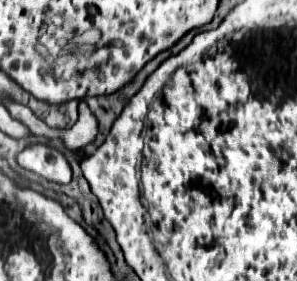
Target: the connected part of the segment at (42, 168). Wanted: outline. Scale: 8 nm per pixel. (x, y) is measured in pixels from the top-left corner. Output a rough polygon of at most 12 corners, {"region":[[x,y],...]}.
{"region":[[30,144],[18,164],[46,180],[68,184],[72,170],[52,146]]}

